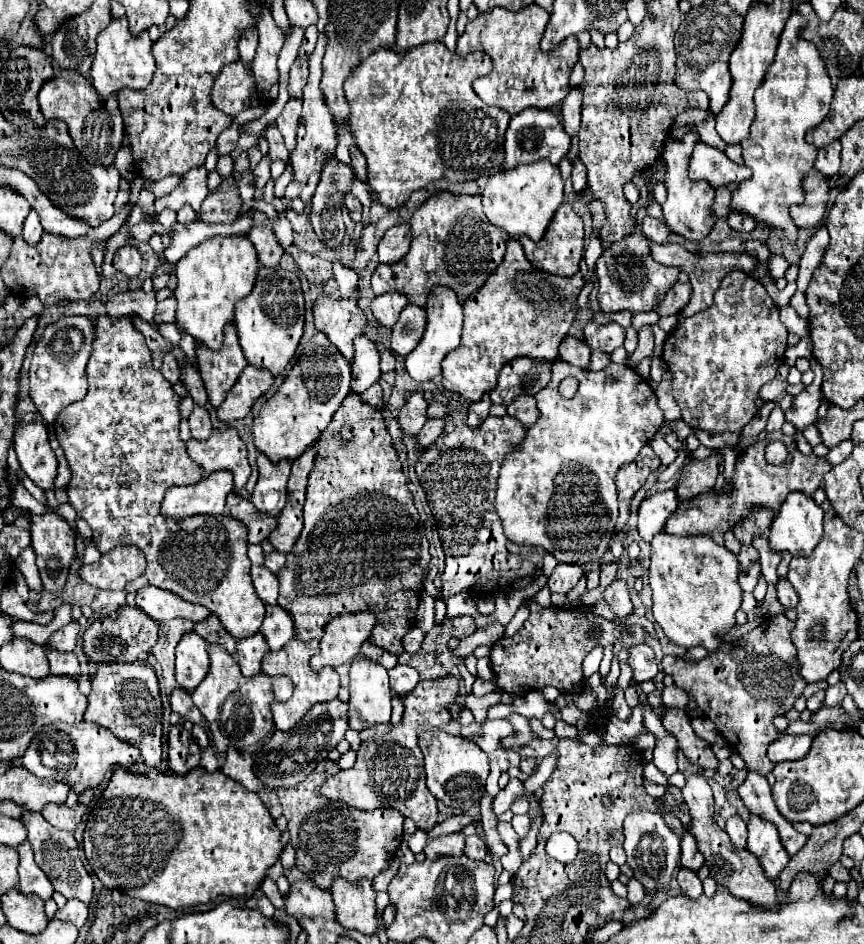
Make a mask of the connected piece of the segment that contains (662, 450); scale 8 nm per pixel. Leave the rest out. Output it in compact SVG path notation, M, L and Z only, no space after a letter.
M657 433L657 435L649 441L649 445L653 447L653 451L657 453L657 457L661 459L663 465L671 465L671 463L677 459L677 451L671 449L671 447L665 443L665 439L663 439L661 433Z

